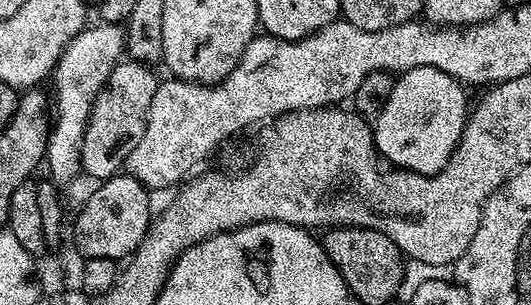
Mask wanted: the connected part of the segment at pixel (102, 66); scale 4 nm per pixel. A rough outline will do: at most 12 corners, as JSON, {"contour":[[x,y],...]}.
{"contour":[[97,22],[51,73],[45,160],[58,185],[82,175],[87,122],[127,52]]}

